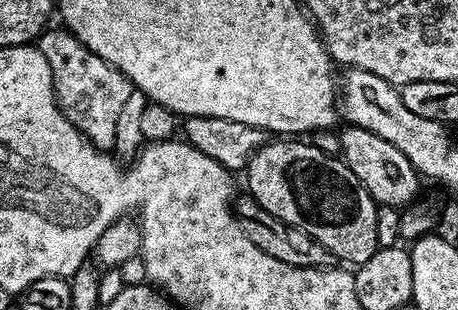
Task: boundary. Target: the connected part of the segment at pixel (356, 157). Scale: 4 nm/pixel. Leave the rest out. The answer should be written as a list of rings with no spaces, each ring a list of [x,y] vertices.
[[[352,125],[342,126],[339,134],[342,141],[340,158],[349,166],[351,173],[359,177],[363,189],[367,189],[374,203],[404,209],[418,198],[417,190],[422,183],[419,173],[411,165],[411,161],[407,161],[407,157],[403,157],[403,153],[399,153],[395,145],[391,145],[391,141],[383,141],[383,137],[375,137],[371,129]]]

